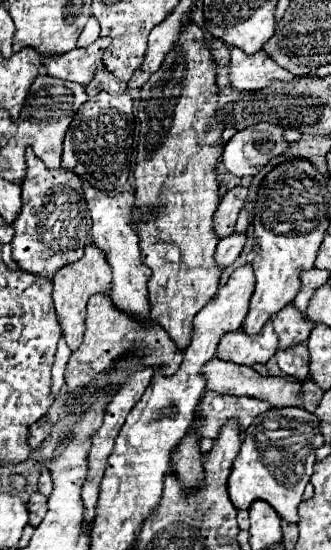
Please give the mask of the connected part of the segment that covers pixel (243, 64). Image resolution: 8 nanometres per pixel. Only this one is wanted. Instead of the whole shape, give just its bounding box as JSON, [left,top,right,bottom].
[229,48,295,92]

